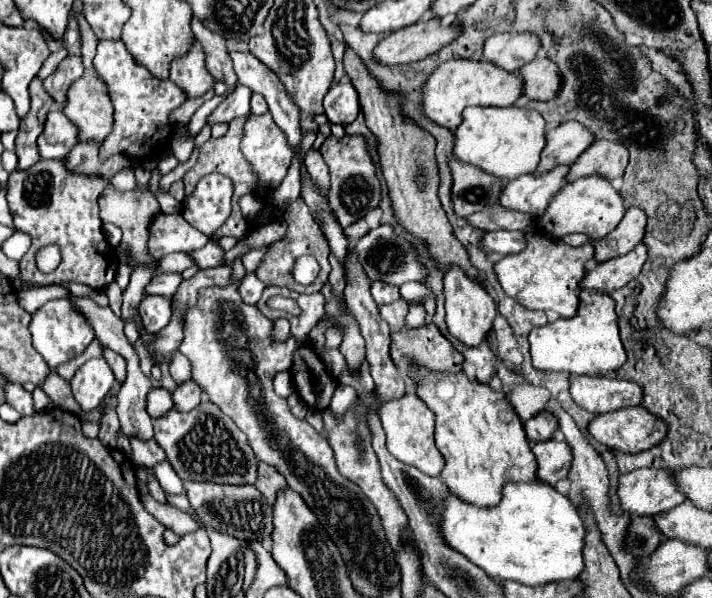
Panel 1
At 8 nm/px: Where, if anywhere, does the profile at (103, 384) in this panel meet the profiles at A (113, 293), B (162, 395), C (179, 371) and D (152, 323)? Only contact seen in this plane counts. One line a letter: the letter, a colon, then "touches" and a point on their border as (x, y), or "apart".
A: apart
B: apart
C: apart
D: apart

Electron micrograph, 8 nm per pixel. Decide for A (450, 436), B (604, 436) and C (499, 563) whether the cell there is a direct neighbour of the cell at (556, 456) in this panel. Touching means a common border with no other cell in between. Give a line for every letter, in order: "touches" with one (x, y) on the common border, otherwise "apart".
A: touches (536, 463)
B: apart
C: touches (545, 483)

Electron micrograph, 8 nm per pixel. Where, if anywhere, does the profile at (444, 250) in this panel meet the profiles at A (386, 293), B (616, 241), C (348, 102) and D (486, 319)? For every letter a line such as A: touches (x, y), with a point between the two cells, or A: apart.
A: apart
B: apart
C: touches (357, 95)
D: touches (466, 274)

